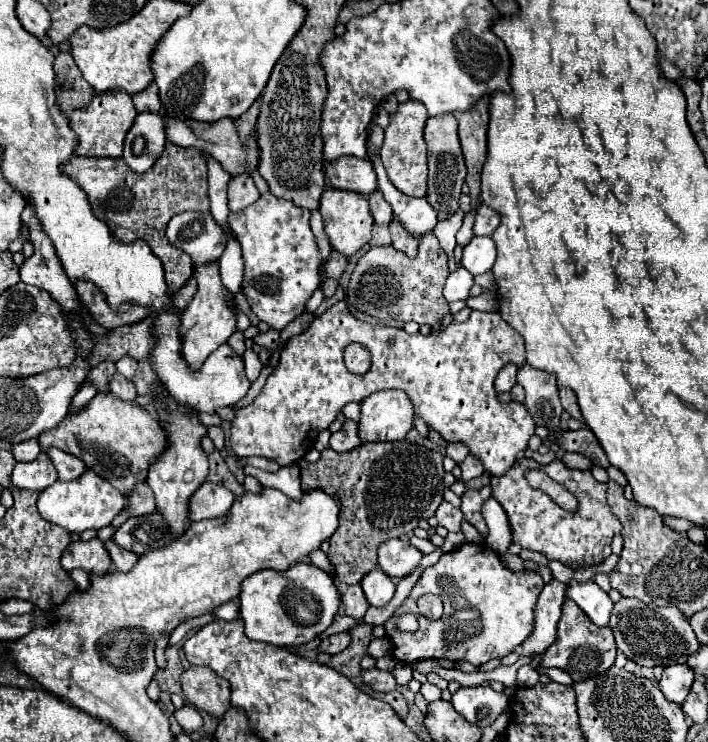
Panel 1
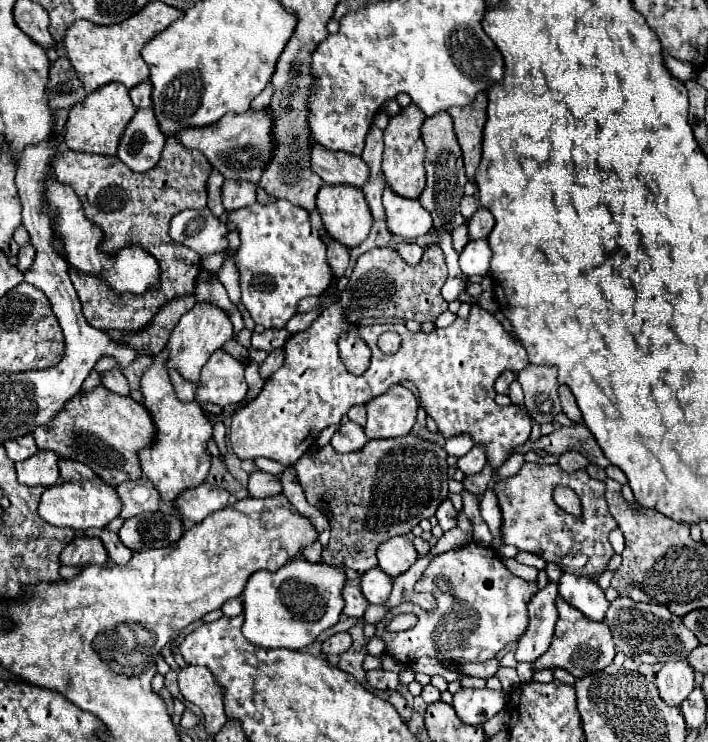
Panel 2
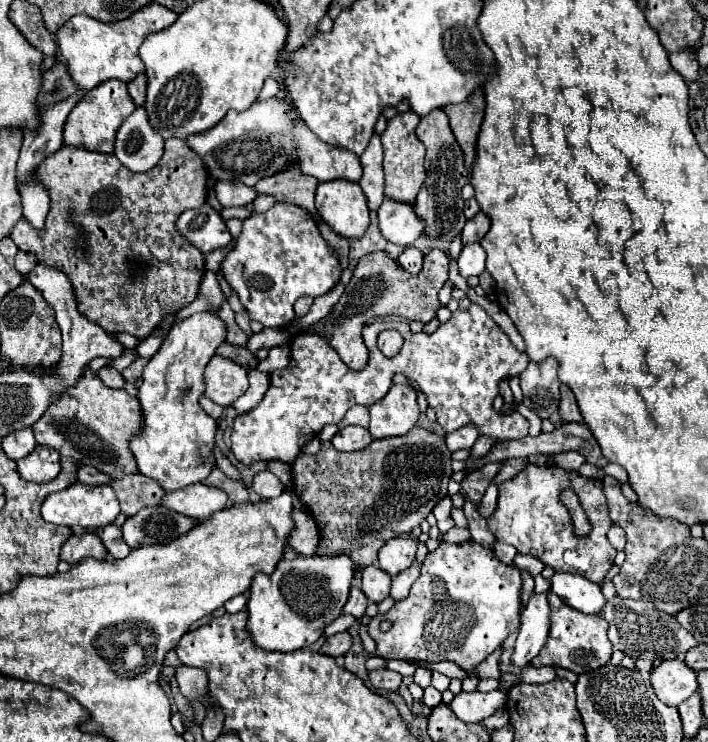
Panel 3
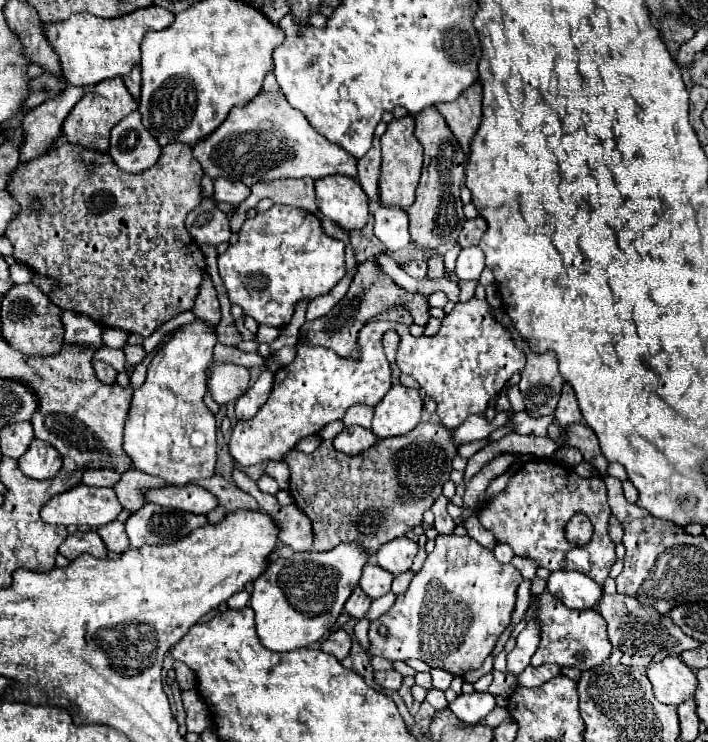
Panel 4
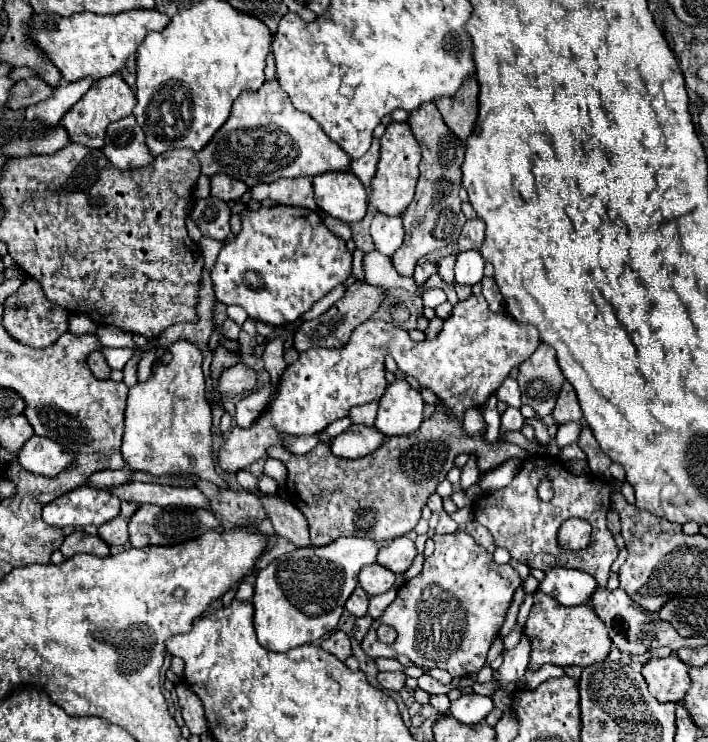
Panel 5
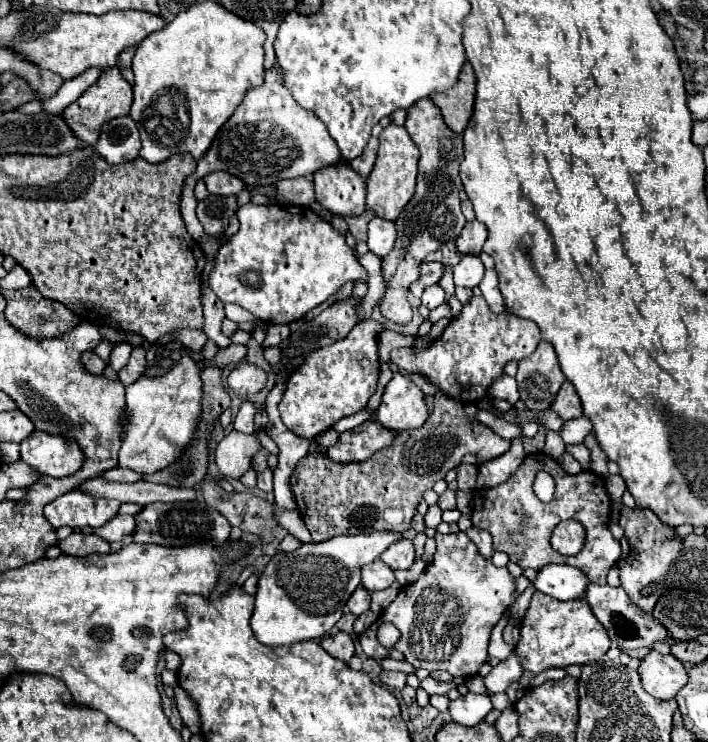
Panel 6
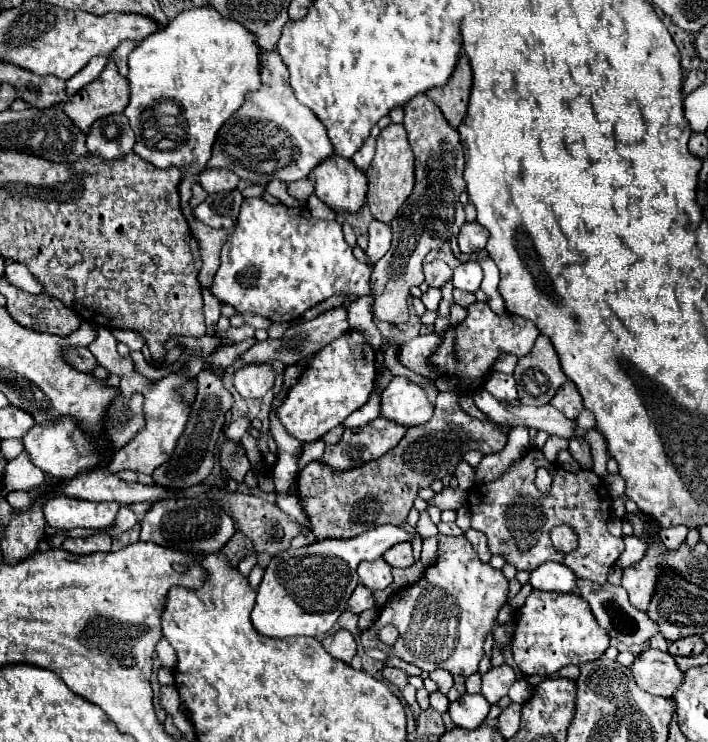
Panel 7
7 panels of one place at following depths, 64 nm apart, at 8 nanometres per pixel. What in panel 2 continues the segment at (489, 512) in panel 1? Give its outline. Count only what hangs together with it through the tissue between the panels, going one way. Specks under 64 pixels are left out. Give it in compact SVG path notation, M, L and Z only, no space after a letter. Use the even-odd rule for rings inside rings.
M488 488L484 492L484 496L480 498L480 514L482 518L486 520L486 524L490 526L490 532L494 536L494 542L492 546L498 548L502 544L502 538L500 538L500 524L502 524L502 516L500 516L500 508L498 508L498 500L496 500L496 494L492 488Z

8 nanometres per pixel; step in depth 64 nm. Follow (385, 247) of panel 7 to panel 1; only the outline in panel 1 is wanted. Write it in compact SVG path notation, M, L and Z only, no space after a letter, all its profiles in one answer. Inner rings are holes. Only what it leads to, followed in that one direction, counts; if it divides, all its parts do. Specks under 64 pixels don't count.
M374 158L374 168L376 168L376 176L378 176L378 188L384 194L384 200L392 206L392 220L400 222L402 228L406 228L406 232L410 232L412 236L424 236L426 232L432 232L438 218L434 208L430 208L426 198L410 198L402 192L398 192L386 172L384 166L380 162L380 158Z

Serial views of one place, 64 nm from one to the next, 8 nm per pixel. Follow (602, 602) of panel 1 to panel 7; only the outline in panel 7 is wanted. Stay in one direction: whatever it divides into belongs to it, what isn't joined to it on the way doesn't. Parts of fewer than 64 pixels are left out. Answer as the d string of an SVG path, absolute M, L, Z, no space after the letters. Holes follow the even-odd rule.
M546 562L532 570L530 584L532 588L546 592L576 592L574 572L558 562Z

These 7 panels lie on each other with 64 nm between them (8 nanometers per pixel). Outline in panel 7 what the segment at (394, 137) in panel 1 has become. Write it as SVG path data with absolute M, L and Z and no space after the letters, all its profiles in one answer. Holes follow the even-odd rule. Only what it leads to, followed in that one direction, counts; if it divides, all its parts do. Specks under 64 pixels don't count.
M390 124L380 132L380 136L376 138L376 154L370 168L366 170L366 176L368 176L366 204L376 220L388 224L414 188L414 154L410 150L406 130L402 124Z

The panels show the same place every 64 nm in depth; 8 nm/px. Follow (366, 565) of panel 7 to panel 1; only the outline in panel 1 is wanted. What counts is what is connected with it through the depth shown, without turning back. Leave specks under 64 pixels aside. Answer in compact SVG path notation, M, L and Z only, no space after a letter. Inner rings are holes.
M374 568L362 578L362 590L370 606L386 606L394 596L394 580L386 576L380 568Z

